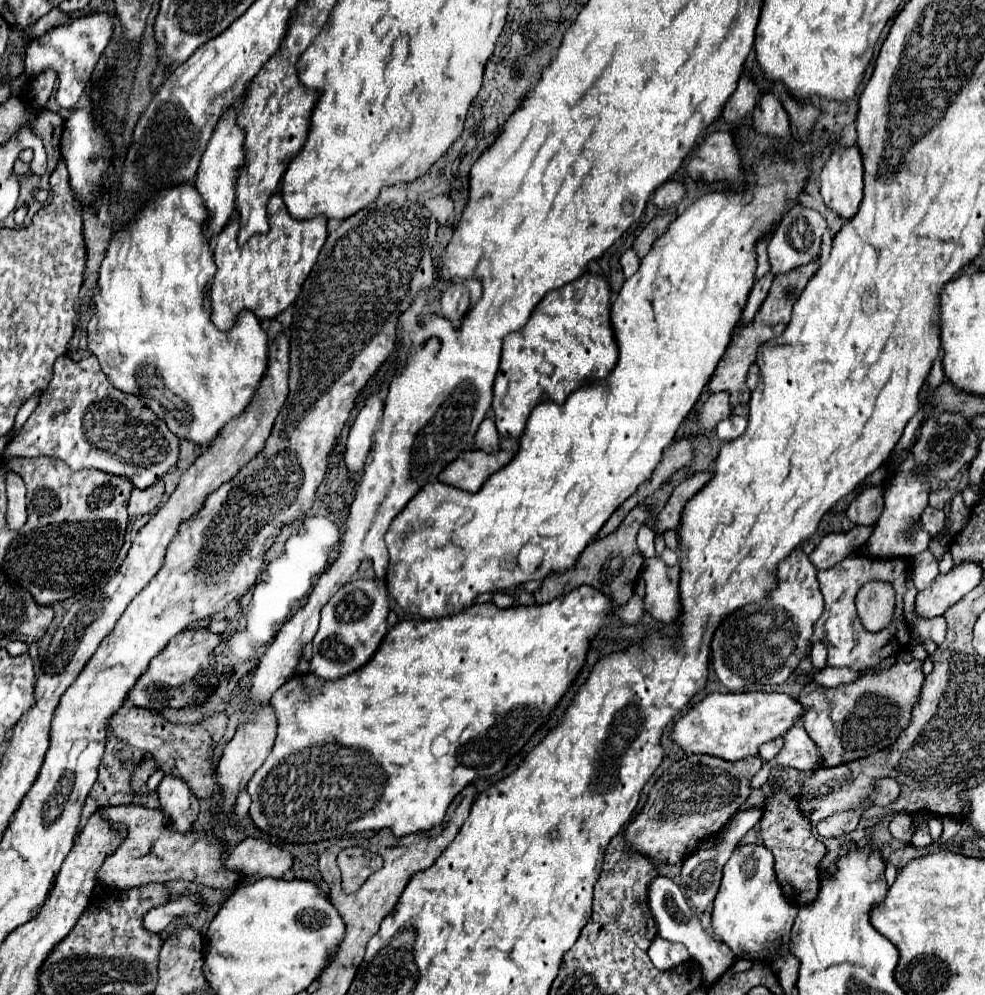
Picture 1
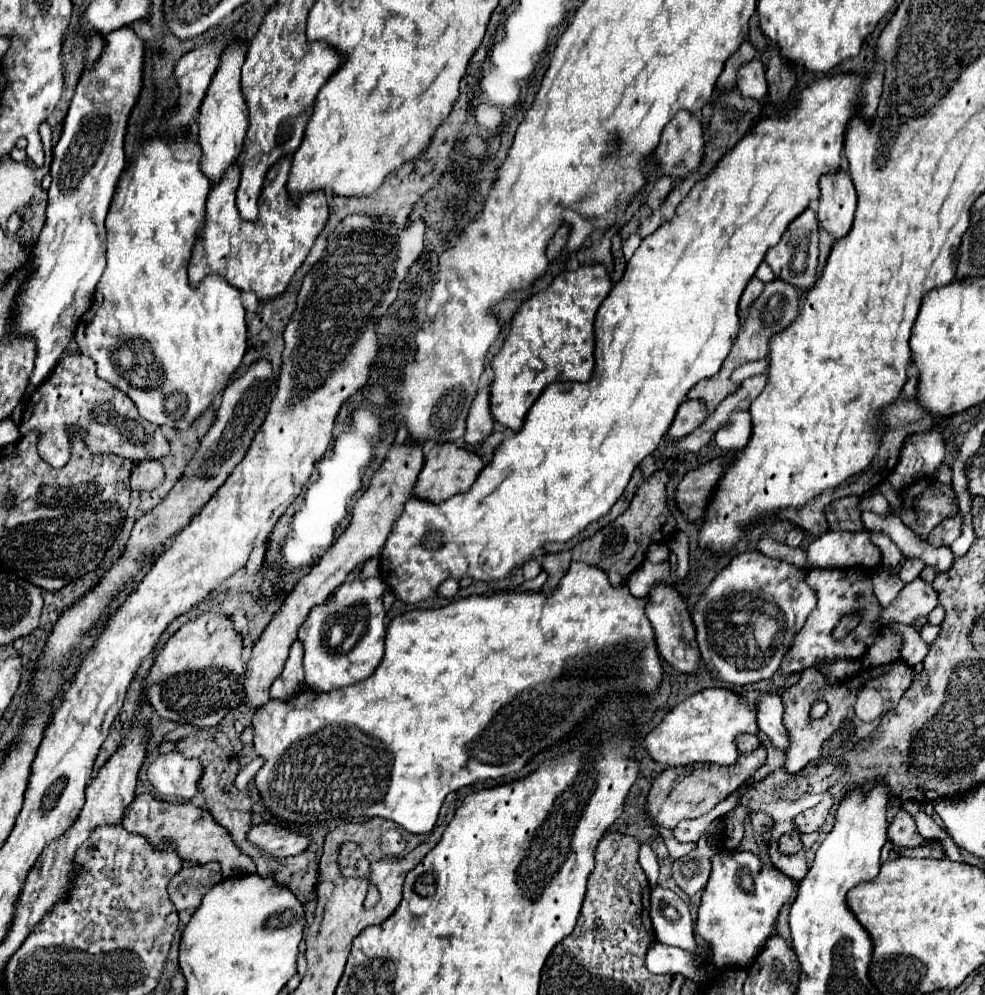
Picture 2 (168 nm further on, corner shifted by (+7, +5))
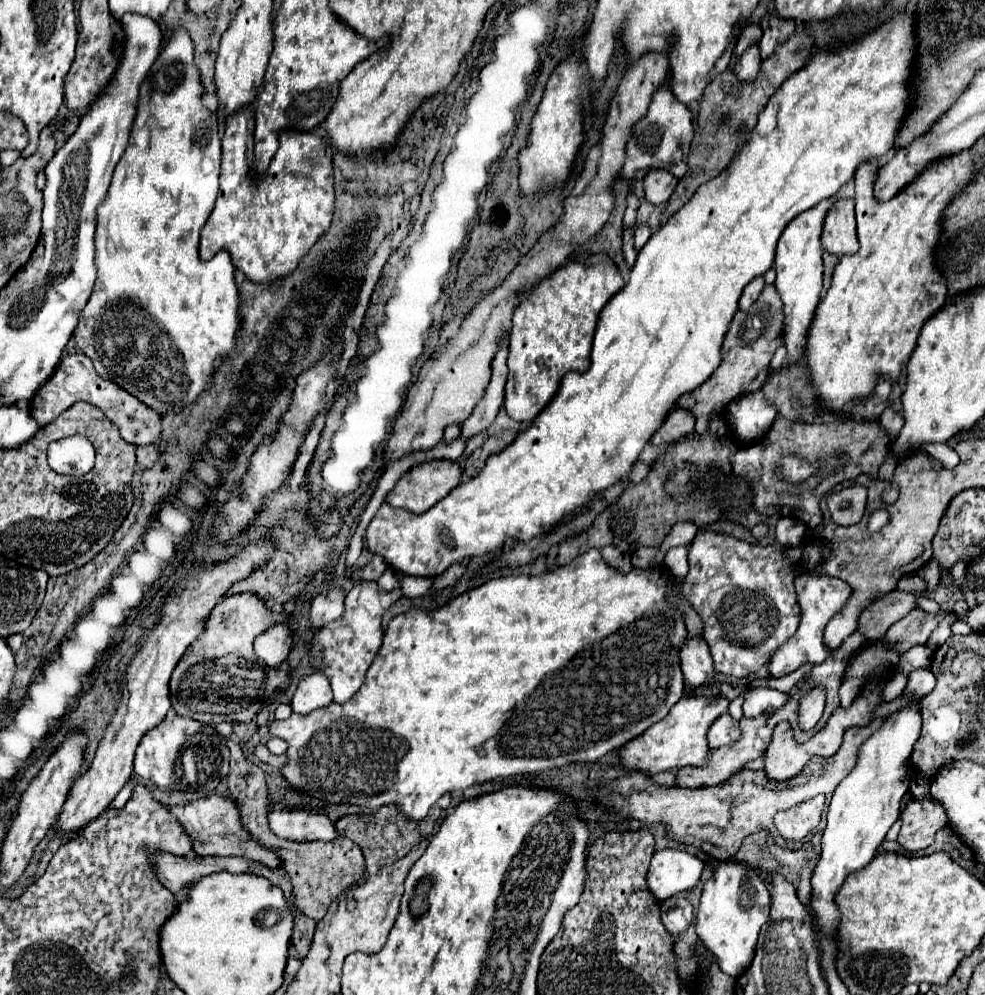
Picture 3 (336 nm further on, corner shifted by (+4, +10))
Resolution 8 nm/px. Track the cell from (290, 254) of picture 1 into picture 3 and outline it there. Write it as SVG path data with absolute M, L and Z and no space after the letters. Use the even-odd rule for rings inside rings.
M254 108L239 110L229 118L223 134L223 166L221 166L221 186L213 212L207 218L207 224L201 230L199 256L201 260L213 258L221 248L227 248L231 260L245 276L253 282L273 282L285 278L293 272L299 260L309 252L309 248L319 240L321 234L329 230L333 218L333 162L327 156L327 146L321 136L313 132L279 132L279 150L273 156L269 168L263 174L252 176L251 167L254 156Z

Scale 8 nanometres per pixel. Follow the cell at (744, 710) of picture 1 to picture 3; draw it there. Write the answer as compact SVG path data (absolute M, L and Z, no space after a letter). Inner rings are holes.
M683 696L663 720L647 728L641 736L633 738L625 746L621 746L621 750L617 752L621 766L627 770L639 770L649 776L655 776L671 768L707 764L707 754L709 754L707 736L705 736L707 728L727 710L729 710L729 700L721 696L713 696L713 698Z

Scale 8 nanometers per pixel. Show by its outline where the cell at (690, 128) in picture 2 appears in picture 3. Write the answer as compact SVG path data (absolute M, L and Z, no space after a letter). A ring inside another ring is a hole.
M663 84L655 90L649 104L649 112L633 126L633 132L625 146L625 162L619 178L623 180L641 180L649 168L669 170L675 178L683 178L687 172L687 154L693 138L693 116L689 108L679 102L669 84Z

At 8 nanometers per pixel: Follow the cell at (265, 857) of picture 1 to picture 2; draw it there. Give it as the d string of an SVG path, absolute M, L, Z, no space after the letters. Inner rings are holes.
M260 823L254 825L250 829L248 835L250 843L254 843L260 851L266 851L266 855L276 857L276 859L284 859L290 855L298 855L302 851L306 851L310 839L298 833L292 833L288 829L276 827L272 823Z

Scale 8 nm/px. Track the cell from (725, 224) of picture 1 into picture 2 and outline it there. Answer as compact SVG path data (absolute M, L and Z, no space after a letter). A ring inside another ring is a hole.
M878 69L870 75L864 77L856 77L854 73L846 73L846 75L836 75L836 77L824 77L816 83L812 83L810 87L806 87L802 91L802 95L798 97L798 103L794 109L786 109L782 113L776 113L772 117L764 117L760 119L752 131L730 151L722 157L722 161L716 165L716 169L702 181L698 181L692 189L690 195L678 205L678 213L664 223L662 227L658 227L658 231L654 231L652 235L648 235L638 251L632 255L632 259L628 261L628 267L622 275L622 279L614 285L614 289L610 291L610 295L604 299L604 303L600 305L598 313L596 313L596 367L594 367L594 375L590 381L586 383L552 383L548 385L542 395L536 399L536 403L530 407L522 429L510 437L504 439L498 447L496 453L492 457L492 461L482 469L482 473L478 475L476 483L466 491L466 493L458 493L446 501L442 501L440 505L430 503L430 501L422 501L420 497L410 497L404 503L404 511L400 513L400 517L394 521L392 531L386 539L386 545L382 549L380 555L380 567L382 567L382 577L384 581L392 587L396 599L404 601L404 603L420 603L426 601L430 597L438 595L438 587L442 585L442 581L446 579L456 579L460 581L462 577L472 577L478 581L492 581L492 579L504 579L512 569L520 567L530 557L534 555L536 549L544 547L550 541L558 541L564 543L572 537L576 537L580 531L584 531L590 523L598 521L598 517L606 515L610 511L610 507L620 499L620 495L624 493L634 469L640 465L640 461L654 453L660 445L660 441L664 439L666 431L670 429L670 423L680 407L680 403L686 399L686 393L702 379L716 375L726 359L726 355L730 353L730 347L734 345L734 339L740 331L740 321L738 321L738 301L740 295L744 291L744 287L748 285L748 281L752 279L756 267L760 265L760 261L764 259L764 253L768 247L776 245L782 237L782 233L786 231L788 223L798 217L812 199L820 197L820 189L818 189L818 179L826 173L834 173L840 167L840 153L842 153L842 145L844 145L844 131L846 131L846 123L848 119L854 115L854 109L864 107L864 115L866 119L874 117L876 107L878 107L878 99L882 93L882 75L884 71Z

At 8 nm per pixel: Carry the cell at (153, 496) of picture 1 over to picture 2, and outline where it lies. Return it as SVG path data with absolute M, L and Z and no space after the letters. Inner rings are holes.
M160 461L136 463L130 475L130 487L136 491L152 491L164 483L164 467Z

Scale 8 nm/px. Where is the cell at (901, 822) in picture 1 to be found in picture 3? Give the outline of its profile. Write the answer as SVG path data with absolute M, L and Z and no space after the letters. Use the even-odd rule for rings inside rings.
M925 796L921 800L911 800L905 806L901 818L903 826L899 830L897 842L911 852L927 848L933 842L935 832L947 824L945 808L931 796Z

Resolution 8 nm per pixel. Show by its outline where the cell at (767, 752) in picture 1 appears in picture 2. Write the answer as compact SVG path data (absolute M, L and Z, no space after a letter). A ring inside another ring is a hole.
M742 735L738 737L738 751L740 753L748 753L748 751L754 751L762 745L760 737L758 735Z

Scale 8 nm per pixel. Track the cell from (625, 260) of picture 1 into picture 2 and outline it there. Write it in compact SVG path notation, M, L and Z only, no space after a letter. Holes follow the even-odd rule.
M632 233L626 241L624 241L624 247L622 247L622 251L624 251L624 259L628 261L632 255L634 255L634 251L638 249L638 245L640 245L640 235L638 233Z

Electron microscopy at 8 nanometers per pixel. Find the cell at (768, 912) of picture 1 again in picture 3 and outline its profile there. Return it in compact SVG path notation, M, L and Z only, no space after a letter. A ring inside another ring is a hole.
M719 862L711 880L703 886L703 896L697 912L697 936L709 954L717 958L719 968L737 978L753 960L753 950L763 924L769 922L771 894L767 884L745 864Z

